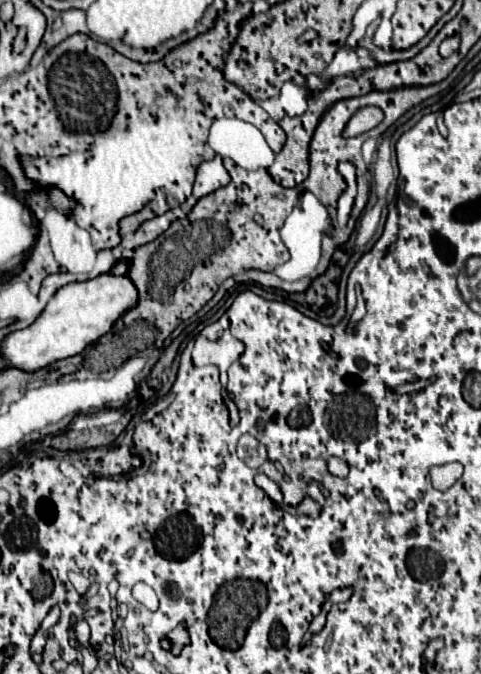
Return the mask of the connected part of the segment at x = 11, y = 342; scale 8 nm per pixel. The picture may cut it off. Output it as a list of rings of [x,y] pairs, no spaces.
[[[105,272],[85,282],[71,282],[59,288],[51,296],[51,300],[47,302],[47,306],[31,326],[11,332],[3,340],[1,358],[13,368],[33,372],[53,364],[55,360],[75,356],[83,352],[85,346],[93,344],[99,336],[107,334],[111,326],[127,310],[135,308],[137,300],[139,300],[139,292],[135,290],[135,284],[127,274],[115,276],[111,272]]]

